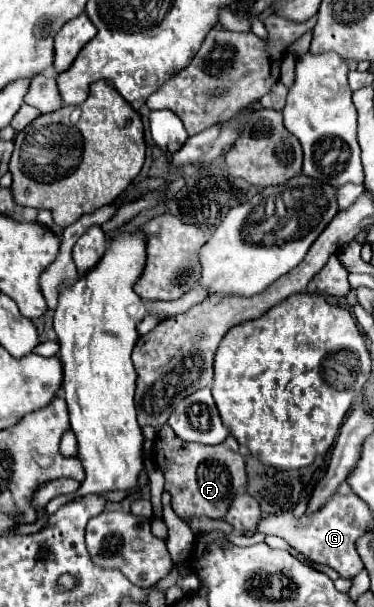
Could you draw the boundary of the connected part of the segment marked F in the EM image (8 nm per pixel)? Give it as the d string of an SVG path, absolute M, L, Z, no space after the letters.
M163 426L155 438L155 462L165 470L165 490L171 494L171 506L179 506L179 518L189 522L193 516L221 520L233 498L247 490L245 460L233 436L217 446L193 444L175 436L171 426Z

